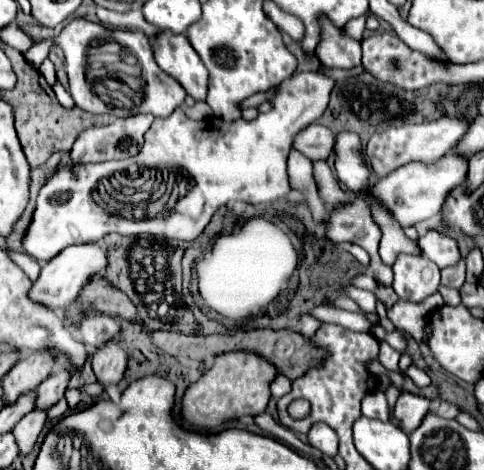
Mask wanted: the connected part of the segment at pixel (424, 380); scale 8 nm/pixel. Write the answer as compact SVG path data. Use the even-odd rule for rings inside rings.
M410 365L410 367L406 369L406 375L408 375L418 387L426 387L426 385L430 385L430 377L428 377L428 373L422 371L422 369L416 367L416 365Z

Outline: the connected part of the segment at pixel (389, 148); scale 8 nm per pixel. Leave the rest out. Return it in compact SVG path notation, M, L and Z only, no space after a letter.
M442 115L430 123L390 127L382 133L376 133L370 137L368 147L366 147L366 157L370 161L370 169L374 171L374 175L378 179L382 179L384 175L396 171L404 163L416 163L416 161L434 163L436 159L440 159L440 155L446 155L458 143L458 139L466 133L466 127L468 125L464 121L460 121L458 117Z

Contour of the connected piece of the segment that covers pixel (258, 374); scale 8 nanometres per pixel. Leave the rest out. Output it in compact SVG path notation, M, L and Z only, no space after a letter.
M242 351L218 355L214 359L214 365L196 383L192 383L186 389L182 397L180 417L198 429L212 431L230 419L264 413L270 399L268 383L274 379L274 375L276 369L258 355L250 355Z

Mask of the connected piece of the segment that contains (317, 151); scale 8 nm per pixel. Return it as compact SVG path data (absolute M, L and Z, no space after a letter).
M312 123L294 139L294 147L312 161L324 161L334 151L336 133L324 125Z

